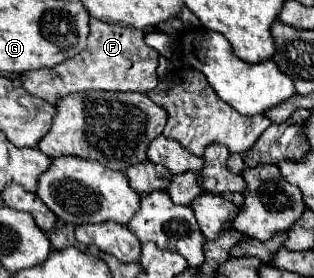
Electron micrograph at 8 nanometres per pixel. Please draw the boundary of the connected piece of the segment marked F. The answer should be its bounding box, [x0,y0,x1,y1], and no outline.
[20,18,160,104]

